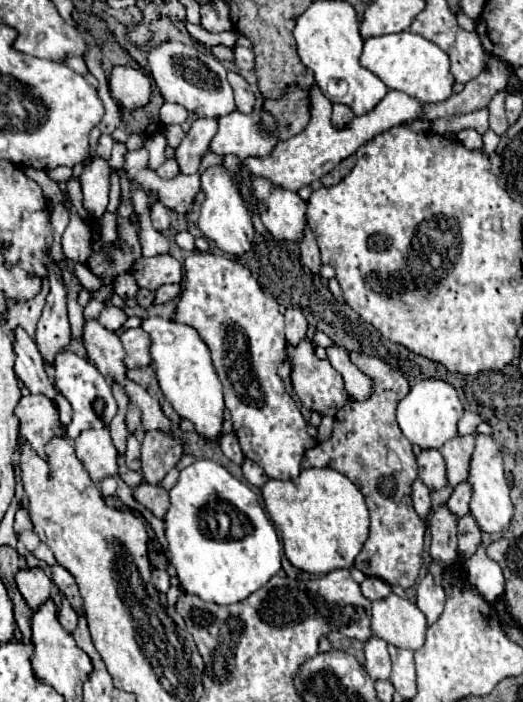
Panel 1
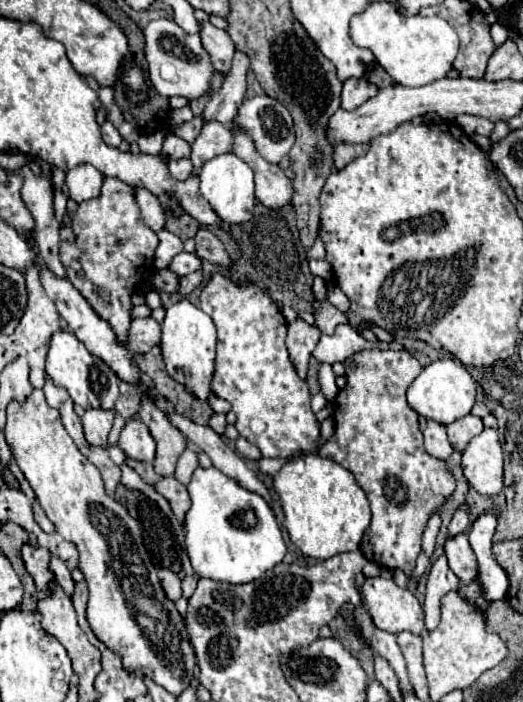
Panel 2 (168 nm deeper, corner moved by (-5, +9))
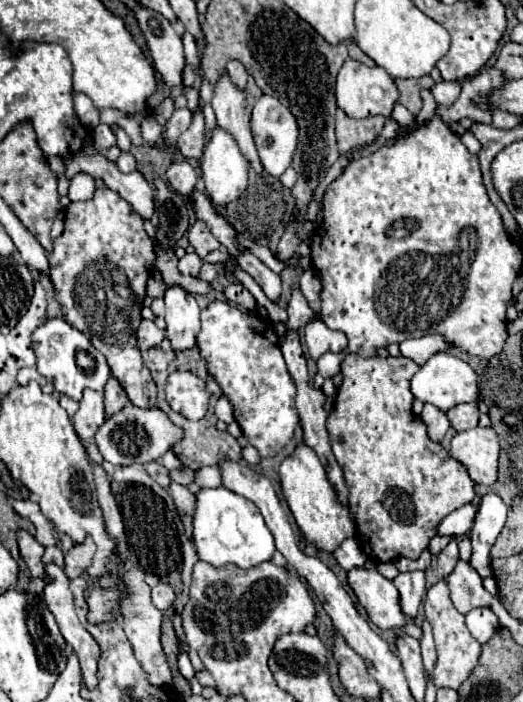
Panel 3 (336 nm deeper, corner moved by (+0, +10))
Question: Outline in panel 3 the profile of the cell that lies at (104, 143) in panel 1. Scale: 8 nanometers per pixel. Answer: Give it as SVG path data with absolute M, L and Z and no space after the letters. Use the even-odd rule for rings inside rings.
M97 125L93 129L93 143L97 145L97 149L105 151L105 149L115 145L115 135L113 135L113 131L107 125Z

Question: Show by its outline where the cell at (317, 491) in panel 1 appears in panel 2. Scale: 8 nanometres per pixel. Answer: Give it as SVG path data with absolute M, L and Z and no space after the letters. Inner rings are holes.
M308 454L298 460L286 462L278 470L278 474L274 476L274 490L280 496L280 504L282 504L282 510L286 516L284 526L288 528L290 540L294 542L296 548L302 550L304 556L326 560L326 558L340 554L340 552L358 550L360 540L364 536L364 530L370 524L372 514L370 514L370 502L350 470L342 468L340 464L336 464L330 458L322 458L318 454Z

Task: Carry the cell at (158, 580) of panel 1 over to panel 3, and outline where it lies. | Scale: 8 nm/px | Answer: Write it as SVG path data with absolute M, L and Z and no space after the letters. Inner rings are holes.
M159 583L151 589L151 599L153 599L153 605L161 611L169 609L173 605L173 599L175 599L175 593L173 589L167 585L167 583Z

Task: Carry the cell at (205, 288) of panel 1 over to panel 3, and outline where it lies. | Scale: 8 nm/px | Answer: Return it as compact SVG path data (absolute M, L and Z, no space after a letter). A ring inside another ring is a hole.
M213 301L201 311L201 331L197 333L201 357L207 361L209 373L221 385L235 409L235 421L243 435L261 457L277 455L293 437L299 413L295 409L295 381L285 367L277 335L271 321L249 311L239 311L237 305Z

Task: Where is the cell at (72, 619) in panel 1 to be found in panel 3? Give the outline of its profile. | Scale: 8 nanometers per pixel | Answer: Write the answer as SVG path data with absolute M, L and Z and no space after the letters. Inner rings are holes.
M53 545L53 547L45 547L43 563L45 563L45 565L47 565L47 563L57 563L57 565L63 567L63 551L61 551L57 545Z

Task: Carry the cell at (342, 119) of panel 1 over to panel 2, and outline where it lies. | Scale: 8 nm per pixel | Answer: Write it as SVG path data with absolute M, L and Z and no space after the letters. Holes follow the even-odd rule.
M350 78L350 82L344 82L342 88L342 108L344 110L354 110L368 98L372 98L378 92L376 84L370 84L368 80L356 80Z

